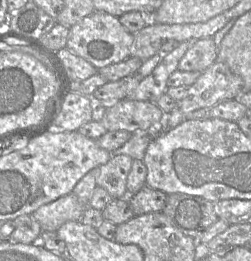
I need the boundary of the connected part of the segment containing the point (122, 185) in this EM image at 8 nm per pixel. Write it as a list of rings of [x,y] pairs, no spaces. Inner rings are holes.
[[[116,154],[106,164],[95,168],[97,185],[104,188],[112,199],[128,198],[126,183],[132,162],[128,155]]]

